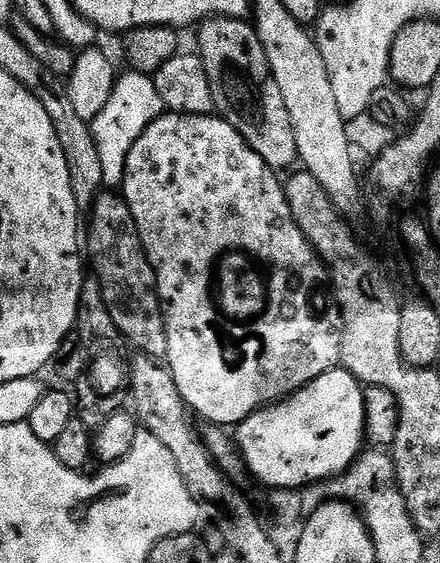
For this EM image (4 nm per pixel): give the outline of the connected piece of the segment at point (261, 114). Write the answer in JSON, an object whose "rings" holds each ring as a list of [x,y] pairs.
{"rings":[[[214,17],[204,20],[196,31],[196,50],[203,61],[207,81],[211,81],[216,114],[226,119],[245,138],[247,145],[263,157],[268,167],[278,173],[284,172],[284,167],[292,168],[298,158],[291,113],[283,102],[283,93],[279,93],[279,85],[275,85],[256,27],[245,19]]]}

